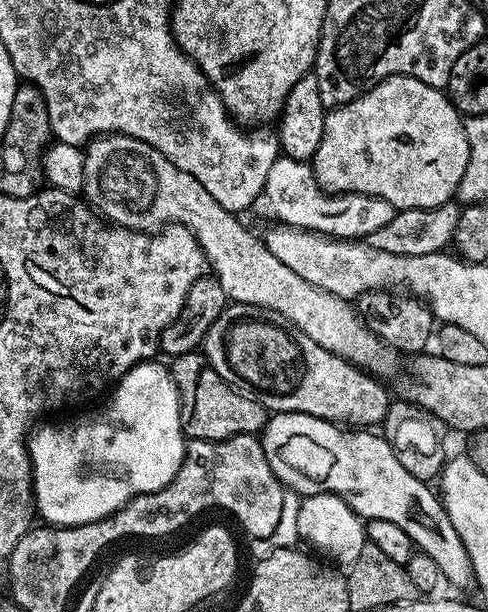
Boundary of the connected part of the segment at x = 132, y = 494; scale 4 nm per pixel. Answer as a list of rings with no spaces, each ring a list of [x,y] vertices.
[[[158,361],[137,363],[127,375],[122,376],[117,383],[113,384],[109,395],[110,400],[95,413],[94,420],[91,423],[46,423],[43,427],[38,425],[33,428],[28,439],[30,473],[34,481],[34,505],[43,524],[51,527],[75,527],[76,525],[88,525],[92,521],[107,519],[109,515],[119,511],[125,503],[132,501],[138,495],[156,493],[160,489],[164,489],[174,480],[183,461],[186,460],[188,440],[182,434],[182,406],[176,389],[176,381],[169,366],[161,367]]]

